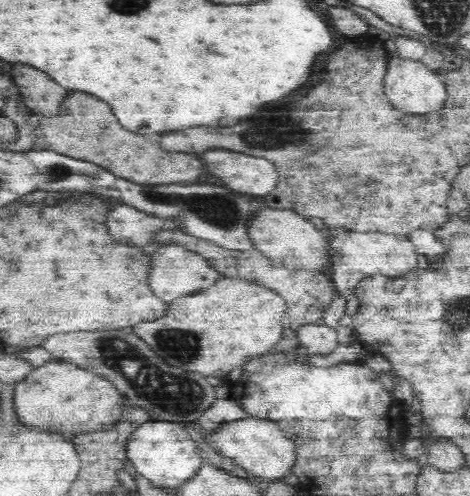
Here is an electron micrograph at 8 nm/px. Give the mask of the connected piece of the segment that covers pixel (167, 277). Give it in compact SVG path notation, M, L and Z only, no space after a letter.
M176 243L160 244L152 254L152 270L149 276L151 289L162 300L173 301L178 296L184 296L208 288L218 280L222 274L216 270L200 253L188 250L185 246Z

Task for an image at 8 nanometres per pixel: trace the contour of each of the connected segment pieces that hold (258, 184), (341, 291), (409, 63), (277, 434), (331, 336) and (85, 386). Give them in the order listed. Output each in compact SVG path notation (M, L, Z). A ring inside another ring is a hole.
M207 150L201 154L204 169L217 183L241 194L264 196L278 184L278 169L266 158L230 150Z
M368 229L366 232L334 230L330 246L334 265L330 279L337 294L345 298L354 296L358 283L369 276L400 276L416 268L419 254L408 235L380 232L379 229Z
M398 57L390 58L388 70L384 81L384 90L388 100L400 108L402 112L412 114L426 114L427 112L440 110L447 101L447 86L442 82L442 76L436 71L430 70L420 60L408 60Z
M252 416L224 420L216 424L216 428L203 431L203 442L209 449L214 449L222 456L228 457L235 464L244 468L248 474L261 479L281 479L289 474L294 463L294 443L282 433L280 427L271 420L254 418Z
M302 324L297 330L299 345L308 349L312 355L326 355L332 353L339 344L337 330L326 324Z
M59 356L36 367L31 375L13 385L20 422L34 428L60 430L70 437L79 432L106 429L120 420L120 415L128 406L128 401L120 395L120 390L111 380L87 367L61 360Z

